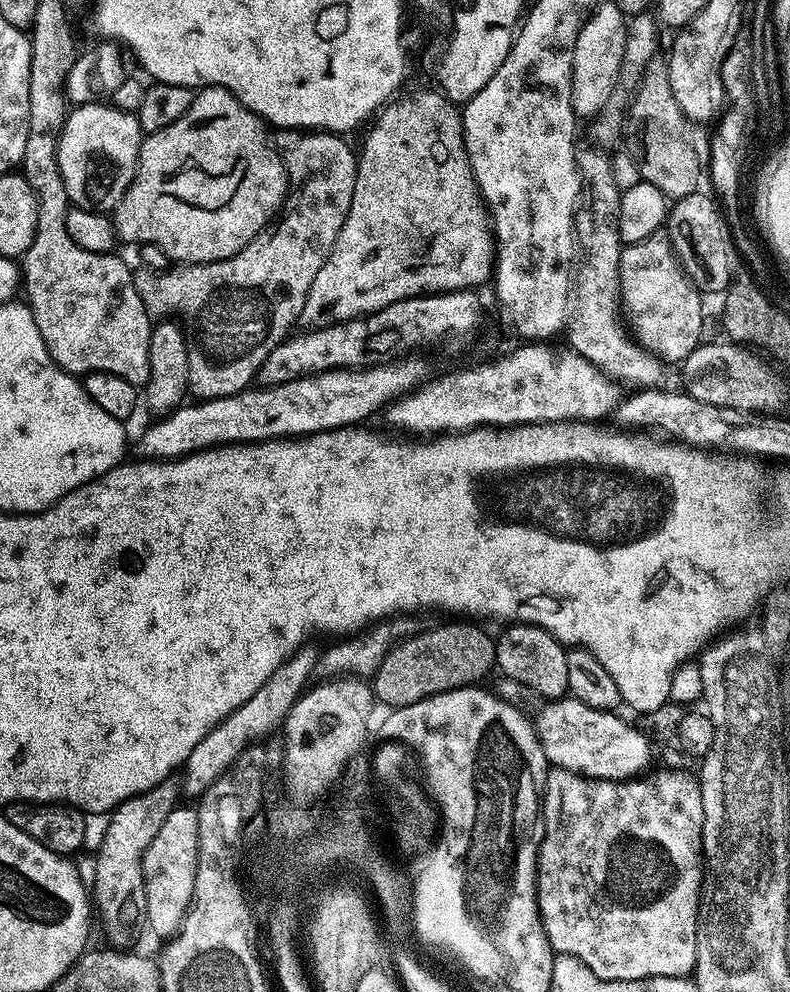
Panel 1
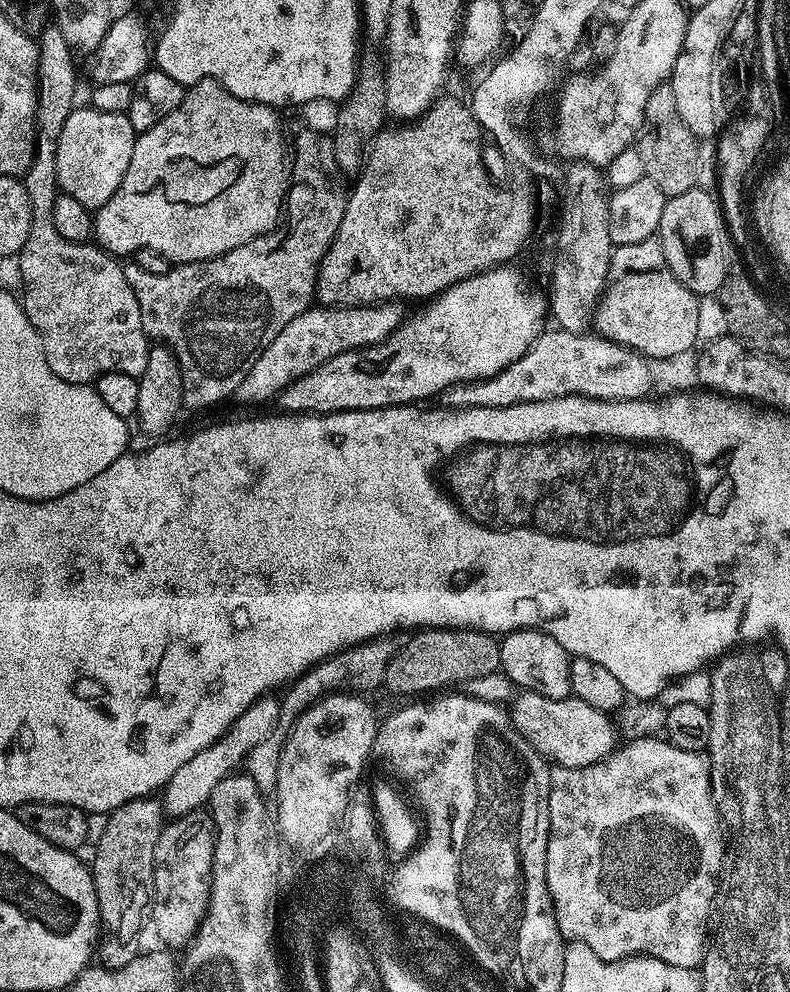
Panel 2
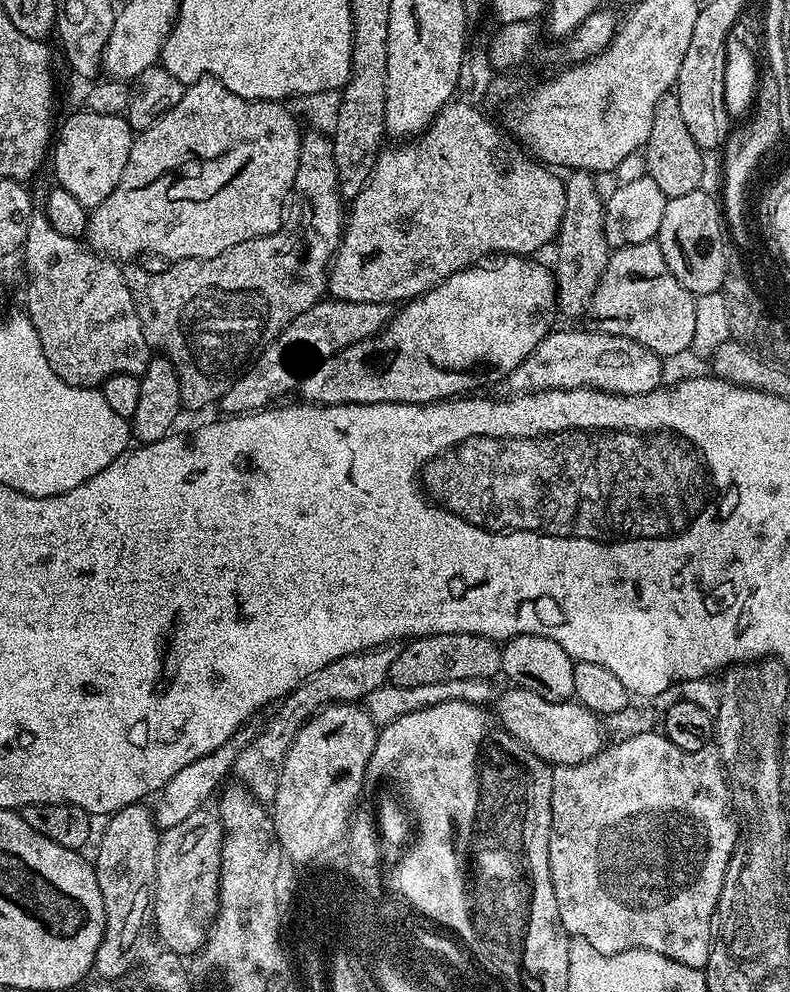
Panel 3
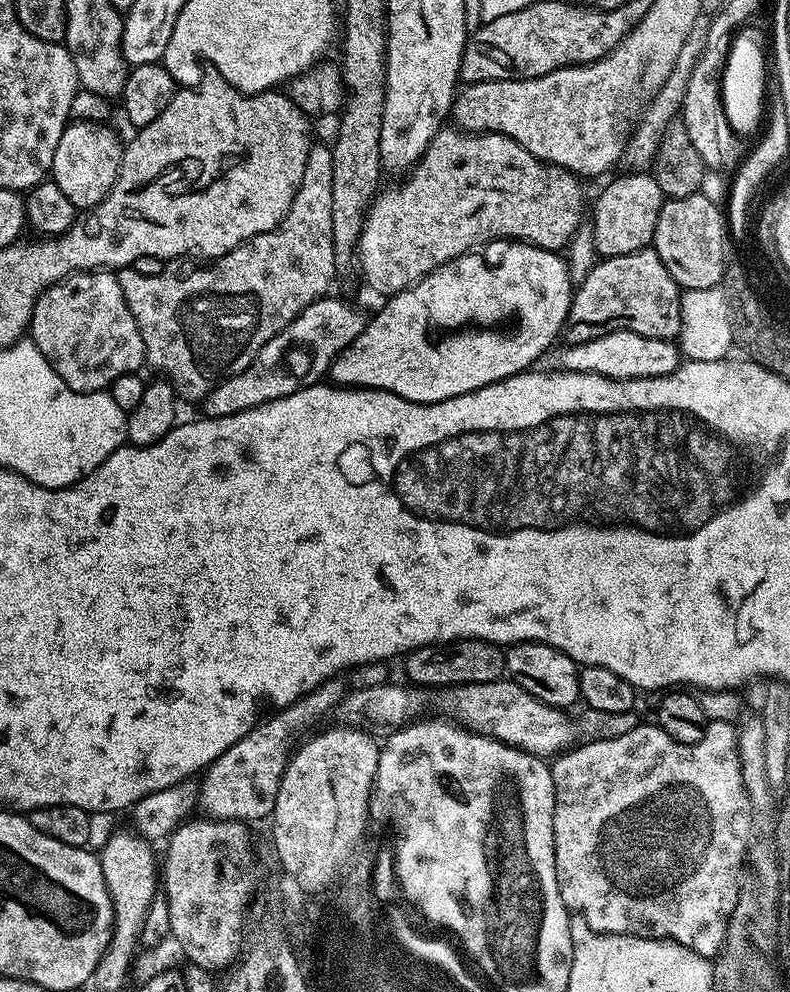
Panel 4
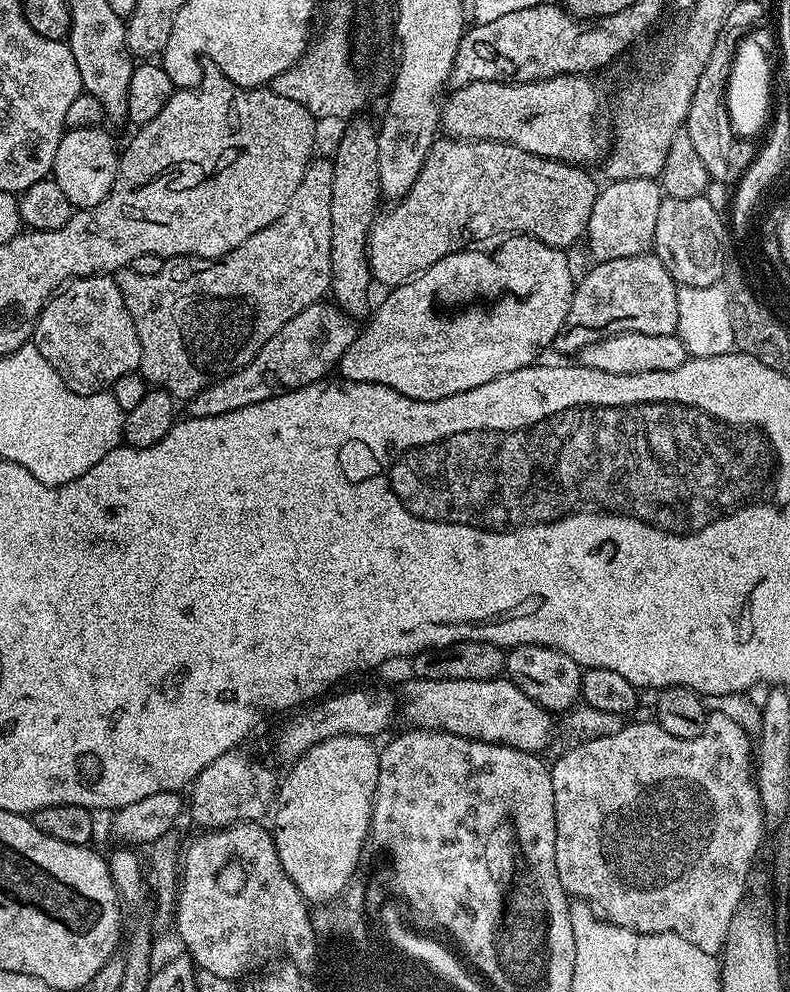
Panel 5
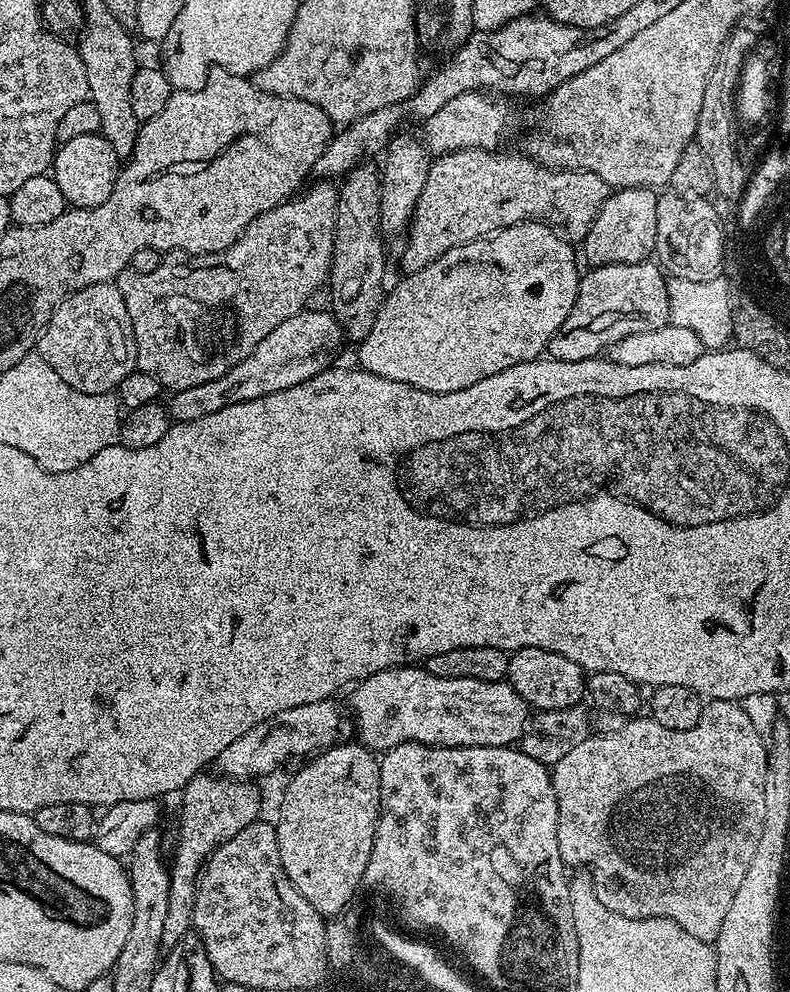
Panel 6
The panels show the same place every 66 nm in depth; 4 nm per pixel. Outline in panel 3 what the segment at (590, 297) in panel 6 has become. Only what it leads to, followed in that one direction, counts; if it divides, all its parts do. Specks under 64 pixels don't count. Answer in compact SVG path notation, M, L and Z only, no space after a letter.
M656 240L615 249L586 309L595 331L637 340L661 358L691 349L695 313L696 297L674 278Z

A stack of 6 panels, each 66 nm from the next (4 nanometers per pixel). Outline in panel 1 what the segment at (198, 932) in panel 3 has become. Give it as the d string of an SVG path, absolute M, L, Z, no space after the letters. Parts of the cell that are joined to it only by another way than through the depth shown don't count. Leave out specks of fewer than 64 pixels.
M176 806L162 823L162 828L158 834L154 835L149 848L142 858L142 874L146 882L146 928L149 928L156 936L171 938L180 931L180 925L184 922L184 917L188 915L188 910L192 906L192 895L194 894L194 882L196 881L196 867L199 858L199 830L200 813L195 807L182 808Z

